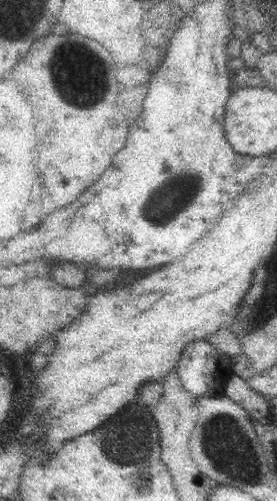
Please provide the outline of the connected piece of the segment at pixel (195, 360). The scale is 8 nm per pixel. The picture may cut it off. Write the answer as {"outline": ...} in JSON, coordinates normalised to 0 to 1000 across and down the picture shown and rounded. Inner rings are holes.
{"outline":[[[744,677],[682,683],[639,721],[632,743],[657,772],[704,796],[805,788],[816,749],[794,745],[794,717],[809,703],[780,697]]]}

